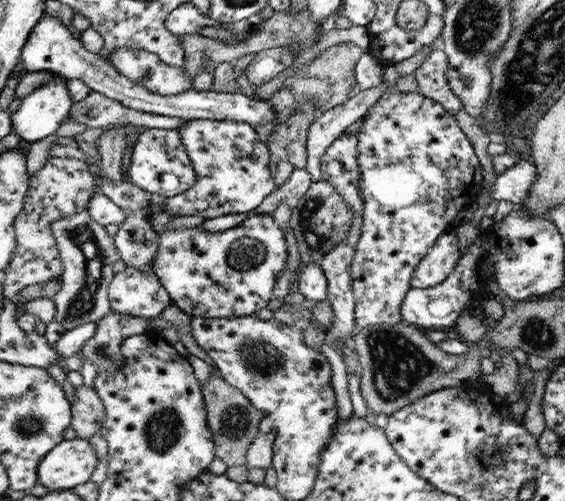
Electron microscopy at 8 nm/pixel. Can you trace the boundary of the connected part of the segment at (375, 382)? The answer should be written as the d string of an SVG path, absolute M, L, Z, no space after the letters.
M404 322L366 327L352 339L359 361L360 392L371 412L388 417L434 391L479 380L480 358L488 351L488 344L480 342L479 351L469 349L463 355L447 353L433 344L426 332Z

